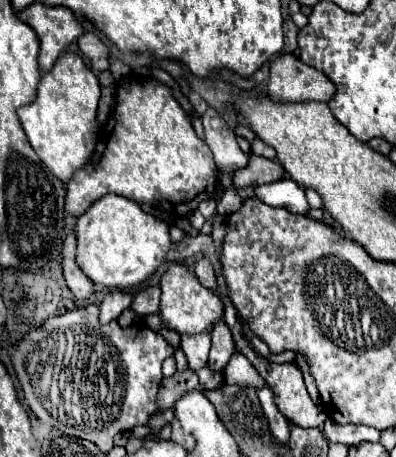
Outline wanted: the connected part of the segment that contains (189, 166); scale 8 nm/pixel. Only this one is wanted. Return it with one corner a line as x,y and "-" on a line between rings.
122,79
116,87
116,107
110,115
110,133
102,145
102,151
94,151
94,157
90,163
84,165
78,173
72,175
66,187
66,211
72,217
80,217
94,201
104,197
106,193
116,193
124,195
132,201
138,203
152,203
163,212
174,213
179,216
187,216
196,210
196,205
200,201
200,195
212,195
216,181
218,181
218,171
216,163
212,159
212,153
208,145
194,133
190,117
186,111
180,107
180,103
172,97
172,91
162,85
156,79
148,79
144,83
138,81
126,81

